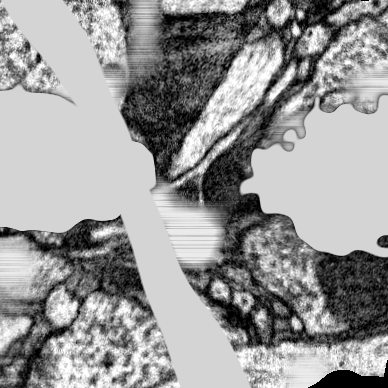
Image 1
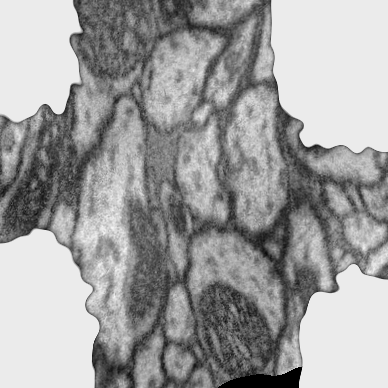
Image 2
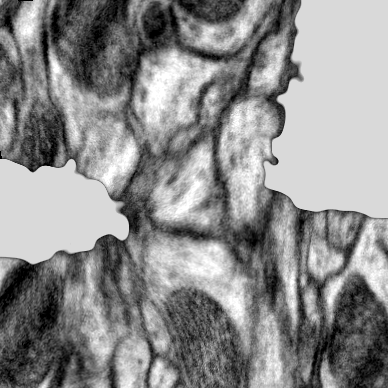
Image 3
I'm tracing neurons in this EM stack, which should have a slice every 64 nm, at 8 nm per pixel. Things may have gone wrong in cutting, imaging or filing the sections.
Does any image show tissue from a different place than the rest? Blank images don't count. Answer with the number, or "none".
1

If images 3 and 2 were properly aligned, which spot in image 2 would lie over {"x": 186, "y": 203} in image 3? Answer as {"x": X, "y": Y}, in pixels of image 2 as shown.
{"x": 207, "y": 190}

